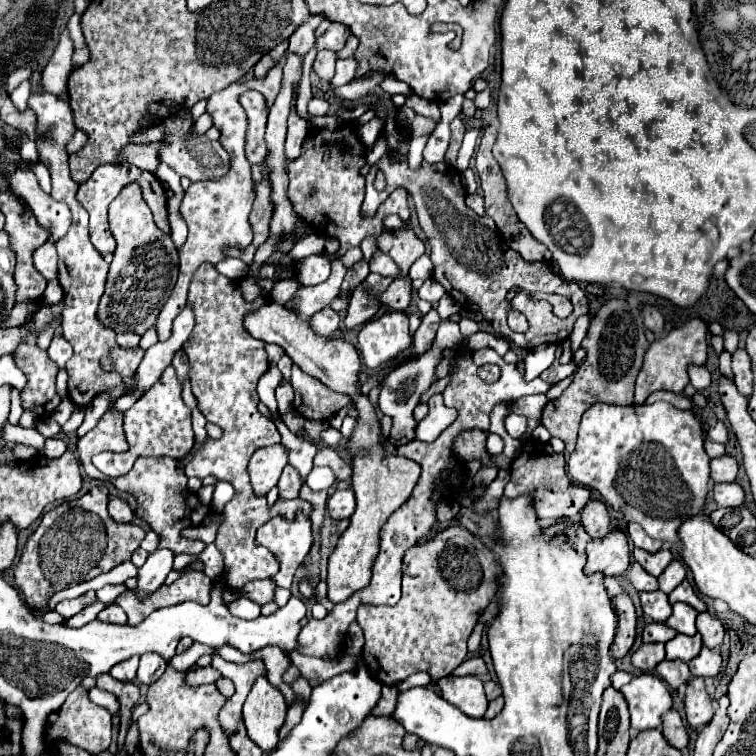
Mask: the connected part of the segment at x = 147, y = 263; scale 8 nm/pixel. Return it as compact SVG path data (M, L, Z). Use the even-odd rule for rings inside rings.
M127 185L109 207L109 227L117 241L107 289L99 303L99 319L115 333L133 331L143 335L155 325L159 307L171 295L177 283L179 255L167 233L157 229L149 207L143 203L139 185Z

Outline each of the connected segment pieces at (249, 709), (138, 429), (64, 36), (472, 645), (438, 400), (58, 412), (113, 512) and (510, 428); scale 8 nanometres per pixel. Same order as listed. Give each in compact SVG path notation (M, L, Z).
M259 677L243 705L247 735L263 751L273 751L279 743L279 727L287 715L287 703L267 677Z
M169 365L161 379L131 407L125 411L125 435L129 441L129 451L113 455L102 452L92 458L93 464L107 477L121 477L129 473L129 465L139 455L147 457L173 457L183 459L193 449L193 429L191 429L191 409L181 399L181 385L177 381L177 371Z
M65 29L61 33L59 45L57 45L53 57L49 59L47 67L41 73L41 89L43 91L53 93L53 95L61 93L59 89L63 89L63 93L67 91L67 75L73 69L71 57L73 57L73 41L69 37L69 31Z
M478 623L475 626L472 634L470 635L470 637L468 639L468 642L467 642L468 651L470 653L475 652L476 650L478 650L478 648L480 646L484 626L485 626L484 623Z
M433 395L429 399L429 413L425 419L421 419L421 425L417 427L417 439L431 443L435 441L457 417L455 409L449 409L443 405L443 395Z
M66 397L61 401L56 410L50 414L50 417L62 427L67 422L67 419L69 419L75 408L76 405L73 401L71 401L69 397Z
M109 499L109 505L107 505L107 511L109 511L109 517L115 521L115 523L129 523L133 519L133 511L131 507L123 501L123 499Z
M511 413L511 415L505 419L505 429L507 429L507 433L509 433L513 439L521 439L521 437L525 435L525 429L527 429L527 419L521 417L521 415Z

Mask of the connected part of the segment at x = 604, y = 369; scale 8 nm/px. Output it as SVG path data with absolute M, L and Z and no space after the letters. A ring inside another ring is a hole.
M621 297L607 299L601 305L601 309L593 315L581 347L587 349L587 357L573 373L573 383L563 391L559 399L549 401L543 411L543 427L551 433L551 437L559 437L565 441L565 453L571 453L575 449L575 435L579 429L579 421L591 405L599 401L611 405L633 403L635 375L649 347L649 341L645 339L645 325L641 311L631 307Z

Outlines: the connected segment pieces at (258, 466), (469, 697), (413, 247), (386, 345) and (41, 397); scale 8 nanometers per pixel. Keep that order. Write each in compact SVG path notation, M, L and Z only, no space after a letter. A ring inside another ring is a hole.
M283 445L265 447L255 451L249 461L249 477L255 495L267 495L279 481L283 467L287 465L287 449Z
M475 675L467 677L443 677L437 681L441 697L461 709L469 717L483 717L487 709L487 699L483 691L483 681Z
M409 227L383 231L377 239L377 247L401 267L403 275L407 275L407 269L411 267L411 263L425 253L423 241Z
M385 313L363 325L359 331L359 353L367 369L393 361L411 345L407 313Z
M29 333L13 351L15 365L25 373L27 385L21 389L23 409L45 407L51 401L57 401L55 393L55 375L57 365L47 355L47 351L39 349L35 343L35 335Z

